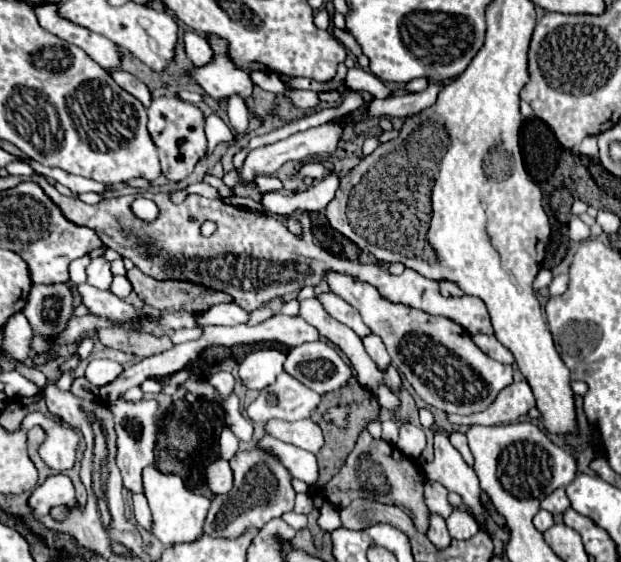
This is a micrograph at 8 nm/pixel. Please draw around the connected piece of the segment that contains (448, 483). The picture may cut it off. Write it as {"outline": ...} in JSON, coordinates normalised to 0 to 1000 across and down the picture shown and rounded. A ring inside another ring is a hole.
{"outline":[[[710,770],[700,774],[700,820],[684,827],[684,845],[694,856],[707,856],[720,874],[742,881],[746,906],[762,916],[771,945],[794,959],[794,948],[784,934],[784,909],[771,888],[771,852],[746,820],[746,813],[739,813],[739,802],[723,788],[723,778],[713,778]]]}

